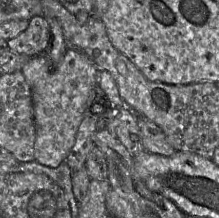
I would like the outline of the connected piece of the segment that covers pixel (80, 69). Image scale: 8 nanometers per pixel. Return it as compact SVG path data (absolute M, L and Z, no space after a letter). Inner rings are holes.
M67 49L56 70L50 67L50 60L43 52L30 57L22 73L32 93L36 127L35 161L51 168L58 167L65 162L74 145L90 95L94 103L98 70L84 55Z

